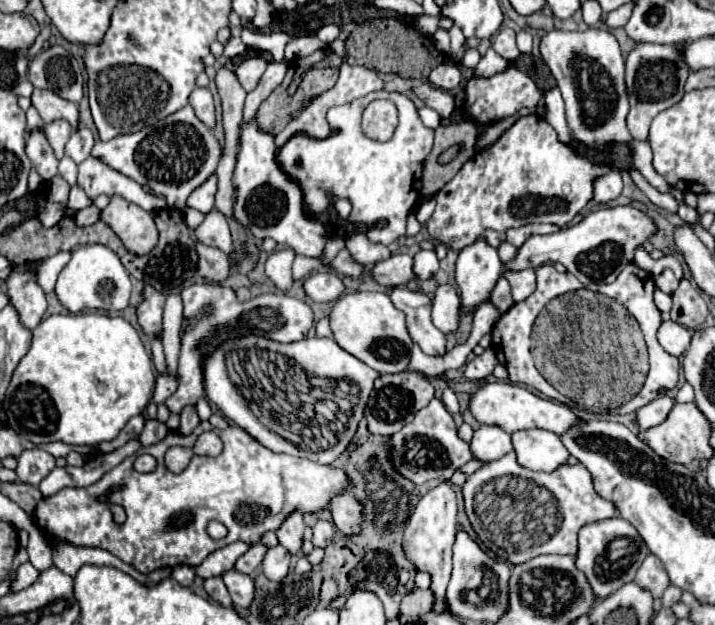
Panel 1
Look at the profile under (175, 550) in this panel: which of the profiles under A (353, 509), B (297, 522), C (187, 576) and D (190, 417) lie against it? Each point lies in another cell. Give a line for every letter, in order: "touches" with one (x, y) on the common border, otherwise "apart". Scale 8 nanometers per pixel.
A: touches (337, 496)
B: touches (289, 517)
C: touches (183, 564)
D: touches (190, 433)

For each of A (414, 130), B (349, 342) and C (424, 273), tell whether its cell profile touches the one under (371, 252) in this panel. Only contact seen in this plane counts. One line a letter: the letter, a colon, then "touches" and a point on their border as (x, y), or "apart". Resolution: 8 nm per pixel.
A: touches (375, 242)
B: apart
C: apart

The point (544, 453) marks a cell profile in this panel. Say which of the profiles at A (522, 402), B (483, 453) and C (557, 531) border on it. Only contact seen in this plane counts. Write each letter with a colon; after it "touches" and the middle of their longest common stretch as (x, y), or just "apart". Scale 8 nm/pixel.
A: touches (538, 427)
B: touches (511, 442)
C: touches (535, 470)

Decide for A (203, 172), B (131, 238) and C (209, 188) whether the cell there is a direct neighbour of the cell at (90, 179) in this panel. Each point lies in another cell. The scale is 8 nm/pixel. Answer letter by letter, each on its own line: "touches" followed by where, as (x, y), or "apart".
A: touches (130, 178)
B: touches (134, 203)
C: apart

